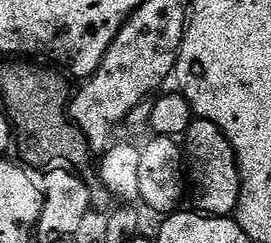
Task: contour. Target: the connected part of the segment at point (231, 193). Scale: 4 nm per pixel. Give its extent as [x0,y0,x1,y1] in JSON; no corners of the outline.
[184,119,242,217]

